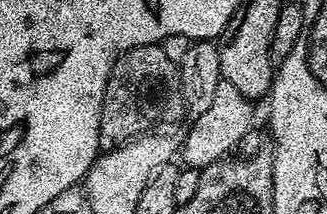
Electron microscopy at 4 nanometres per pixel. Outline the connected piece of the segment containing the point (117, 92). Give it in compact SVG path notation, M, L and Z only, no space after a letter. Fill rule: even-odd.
M162 44L133 47L121 54L109 71L101 103L99 148L115 149L162 126L162 121L175 121L184 113L180 66L169 63Z

